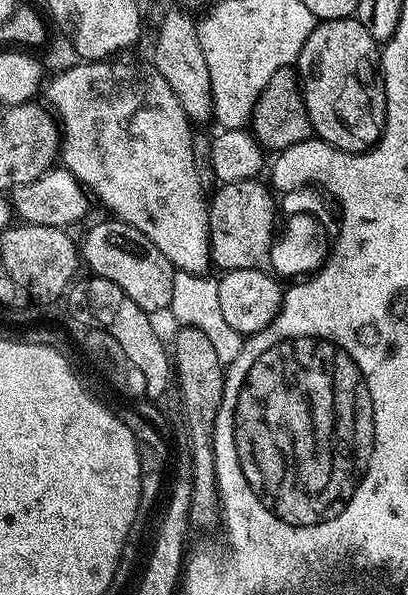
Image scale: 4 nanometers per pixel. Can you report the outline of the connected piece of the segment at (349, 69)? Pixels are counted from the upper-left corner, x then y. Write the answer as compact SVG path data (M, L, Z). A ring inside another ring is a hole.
M354 16L315 23L298 55L296 71L314 136L326 143L323 145L340 152L361 154L370 151L382 139L382 129L386 127L386 86L380 67L380 44Z

